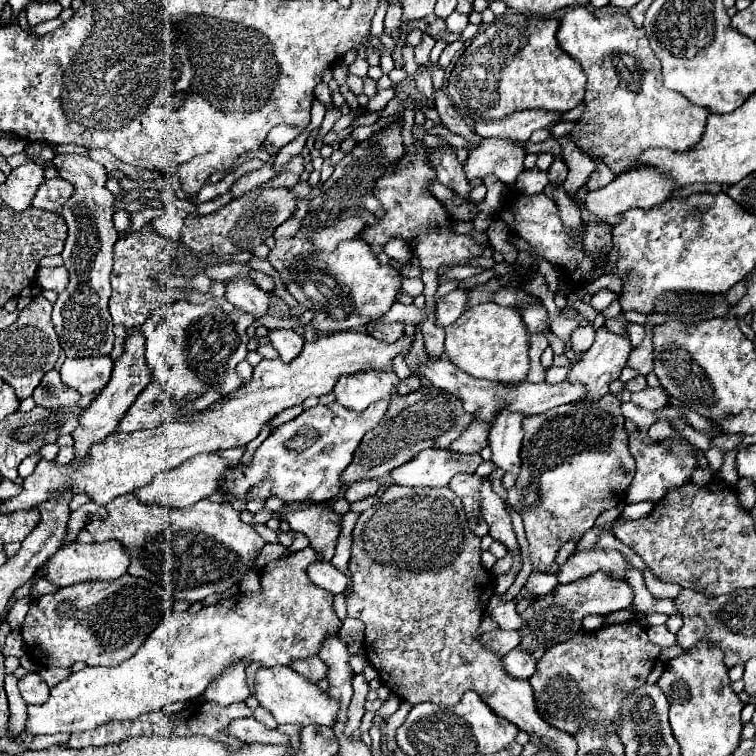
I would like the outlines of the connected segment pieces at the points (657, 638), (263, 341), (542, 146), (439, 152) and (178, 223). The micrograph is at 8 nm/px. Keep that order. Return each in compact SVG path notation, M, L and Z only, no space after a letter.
M663 624L663 626L651 626L651 628L647 630L647 634L649 634L649 640L655 642L655 644L659 644L661 648L677 646L677 636L671 634L665 624Z
M267 336L259 338L259 346L257 346L257 352L263 356L263 358L277 358L279 354L273 350L273 344L269 342Z
M549 136L545 142L539 142L539 144L533 144L533 142L527 142L525 144L525 150L527 152L533 152L533 154L539 154L539 152L551 152L553 156L561 156L561 146L559 146L559 140L555 136Z
M435 148L435 152L431 154L431 164L435 166L437 180L443 186L453 190L457 196L469 200L473 188L465 178L465 170L461 170L461 164L457 162L453 148Z
M159 216L159 218L153 218L151 224L159 230L159 234L171 238L171 240L177 240L179 238L179 230L183 226L183 220L181 218L169 218L169 216Z

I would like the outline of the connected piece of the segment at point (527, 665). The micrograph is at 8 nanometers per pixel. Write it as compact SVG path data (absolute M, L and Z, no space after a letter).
M515 648L515 650L511 650L509 654L503 656L503 668L509 676L519 678L519 680L527 680L535 672L533 654L527 652L527 650Z

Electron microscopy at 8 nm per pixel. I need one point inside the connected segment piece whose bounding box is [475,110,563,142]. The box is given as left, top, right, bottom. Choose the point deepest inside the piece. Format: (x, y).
(520, 125)

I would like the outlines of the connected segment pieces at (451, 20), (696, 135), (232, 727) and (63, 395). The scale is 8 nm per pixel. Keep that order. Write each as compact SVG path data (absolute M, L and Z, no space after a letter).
M453 12L445 22L447 22L447 30L449 32L463 32L463 28L469 24L467 16L459 14L459 12Z
M577 6L571 8L563 18L557 32L559 46L573 58L579 60L585 76L587 76L587 94L585 94L585 112L577 122L577 128L569 134L569 138L585 150L593 160L603 160L615 174L621 174L635 166L641 150L649 146L665 146L677 152L693 148L703 132L709 110L701 110L701 106L693 106L685 96L667 90L663 86L661 64L657 62L649 40L645 38L643 28L635 28L627 14L607 14L603 18L593 16L587 8Z
M241 718L233 720L227 726L227 734L243 740L243 742L263 742L263 744L289 744L289 738L279 730L269 730L255 718Z
M49 370L49 372L41 378L39 386L37 386L35 392L33 392L35 404L37 404L37 406L43 406L43 408L49 408L49 410L63 408L63 406L75 406L79 398L81 398L81 394L77 394L77 390L67 388L67 386L61 382L57 370Z

